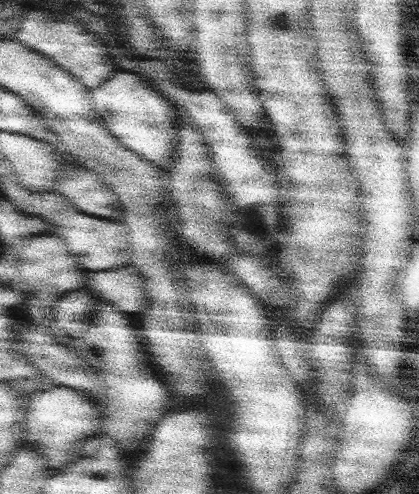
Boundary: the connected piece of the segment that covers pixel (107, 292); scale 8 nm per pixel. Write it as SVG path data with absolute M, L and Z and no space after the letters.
M128 265L118 269L101 271L86 270L86 288L100 292L98 296L110 300L116 310L138 312L148 306L147 292L144 292L144 278L136 266Z

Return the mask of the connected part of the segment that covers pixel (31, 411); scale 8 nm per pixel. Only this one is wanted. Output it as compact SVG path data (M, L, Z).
M55 386L50 391L48 390L36 390L34 398L28 399L29 407L26 409L26 426L22 430L22 440L27 443L31 443L38 451L43 455L46 455L49 459L48 466L50 468L59 468L61 466L68 466L75 463L74 460L77 457L84 456L83 450L86 440L90 440L91 437L98 434L98 430L101 430L100 424L102 424L102 418L104 414L100 414L98 406L94 404L90 396L86 396L84 392L78 392L73 388L66 386Z

